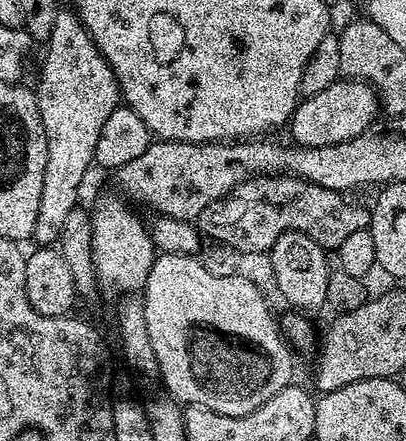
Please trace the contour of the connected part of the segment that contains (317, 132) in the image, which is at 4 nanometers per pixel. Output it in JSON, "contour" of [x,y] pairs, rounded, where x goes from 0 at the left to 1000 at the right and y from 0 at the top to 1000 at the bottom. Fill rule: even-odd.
{"contour":[[[833,181],[815,190],[815,200],[796,200],[796,209],[776,218],[744,220],[707,279],[707,295],[722,302],[719,320],[734,331],[845,327],[845,317],[884,308],[884,299],[931,268],[933,224],[916,195],[877,181]]]}

